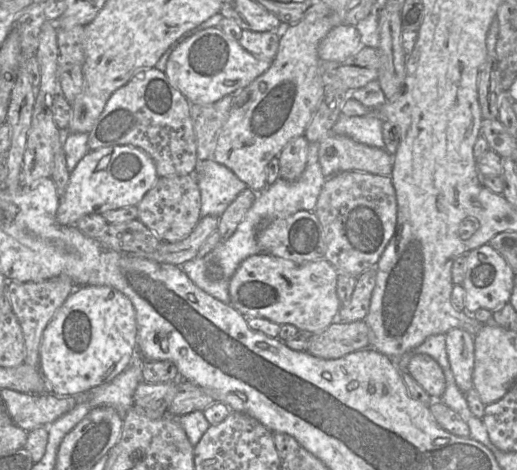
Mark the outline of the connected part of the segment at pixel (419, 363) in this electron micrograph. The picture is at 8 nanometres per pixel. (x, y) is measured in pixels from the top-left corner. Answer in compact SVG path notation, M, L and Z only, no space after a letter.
M414 355L409 361L408 373L434 400L439 400L444 394L444 373L440 365L429 355Z

